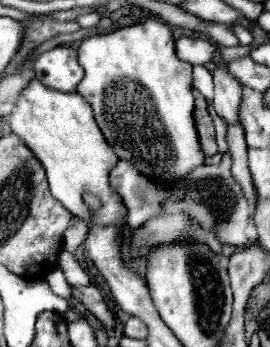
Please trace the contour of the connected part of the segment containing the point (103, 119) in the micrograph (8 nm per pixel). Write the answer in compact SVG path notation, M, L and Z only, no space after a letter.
M148 17L140 23L120 27L106 35L86 37L78 49L78 61L84 69L84 79L78 85L78 93L92 105L100 131L120 159L136 165L140 173L168 183L188 175L190 169L204 163L204 153L200 151L196 127L192 121L193 66L186 65L176 57L176 43L168 25L156 17Z

